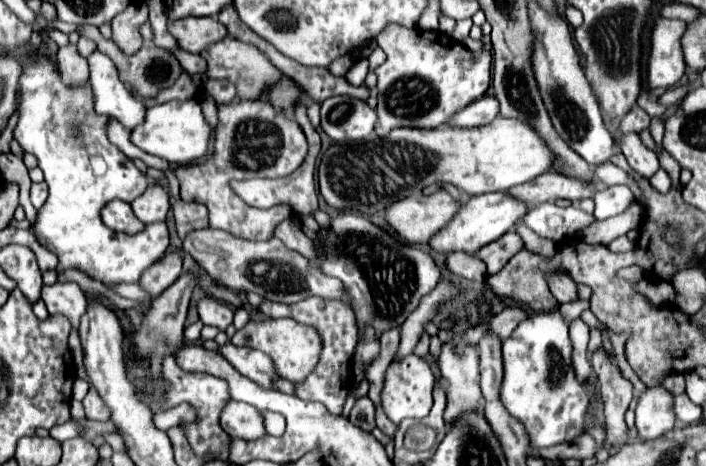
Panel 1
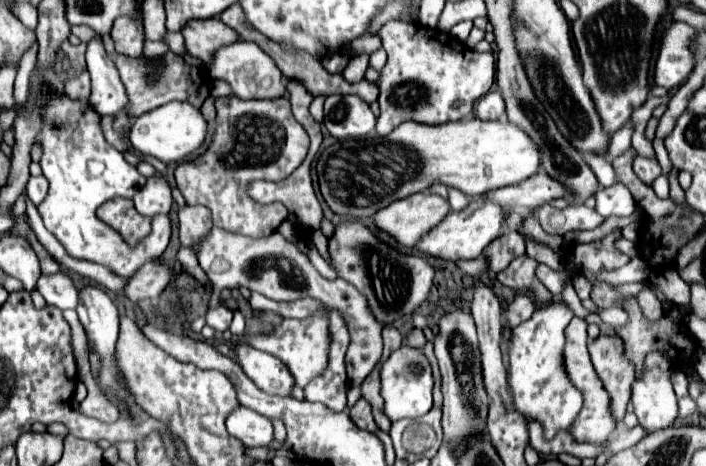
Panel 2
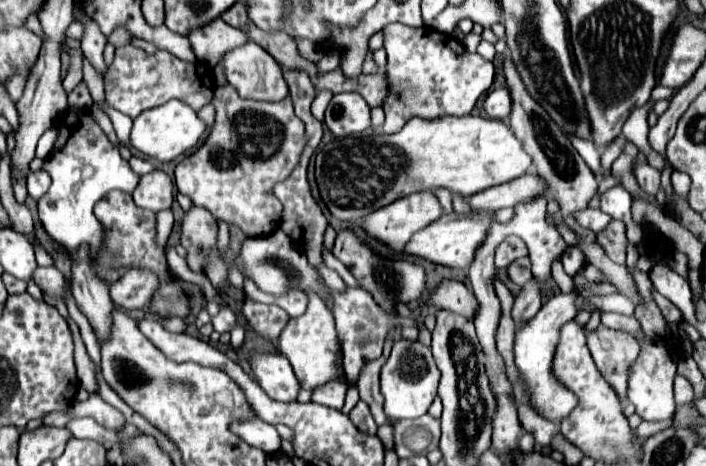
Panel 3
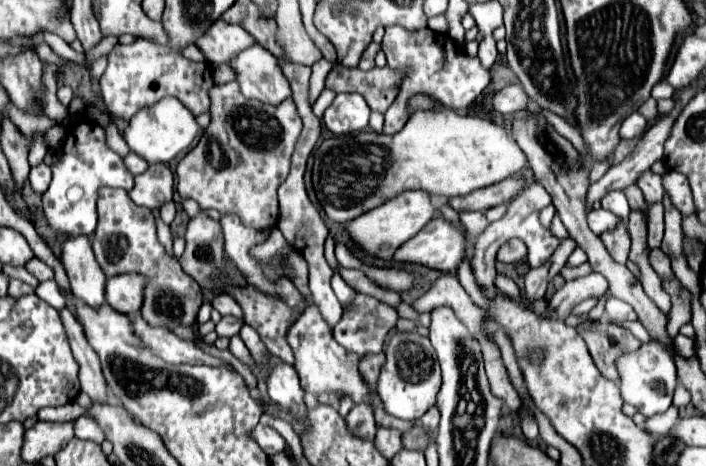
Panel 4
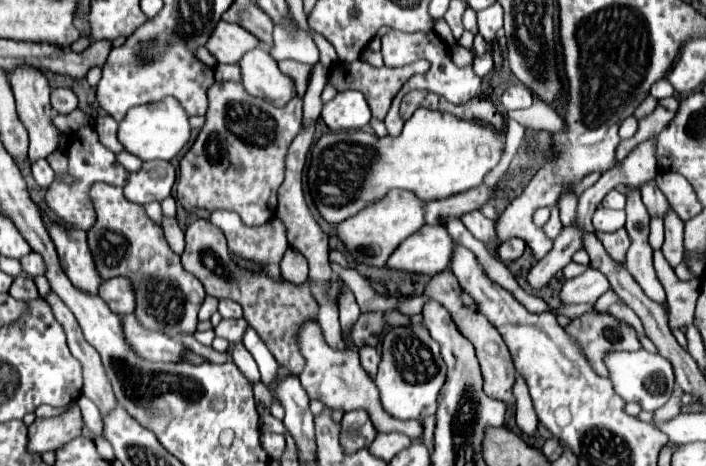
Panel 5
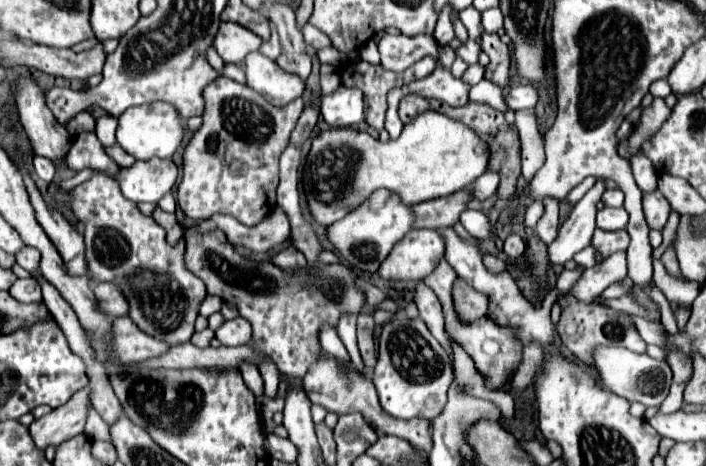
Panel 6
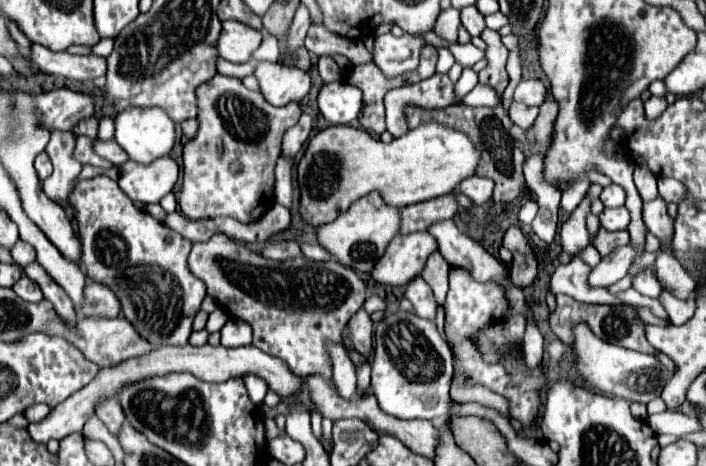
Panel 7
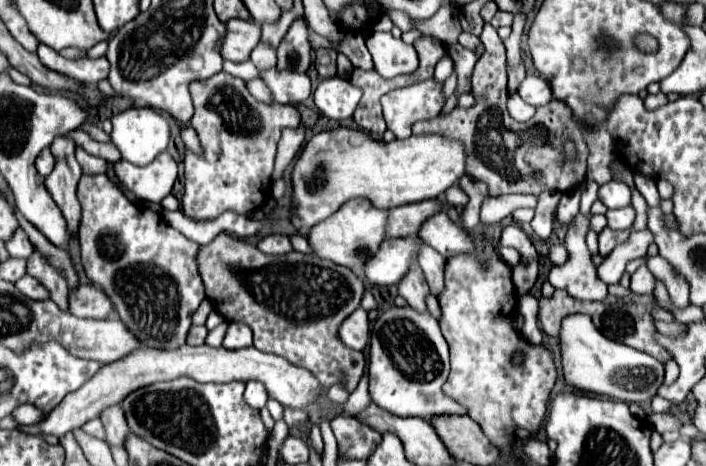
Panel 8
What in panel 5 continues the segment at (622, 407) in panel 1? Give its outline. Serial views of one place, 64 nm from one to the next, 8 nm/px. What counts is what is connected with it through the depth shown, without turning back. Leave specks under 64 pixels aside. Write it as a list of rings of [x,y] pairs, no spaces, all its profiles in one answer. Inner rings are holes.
[[[584,312],[578,318],[572,318],[566,326],[568,334],[578,342],[588,364],[598,372],[598,376],[608,376],[604,366],[604,354],[610,350],[640,350],[642,344],[636,336],[636,330],[616,320],[608,312]]]

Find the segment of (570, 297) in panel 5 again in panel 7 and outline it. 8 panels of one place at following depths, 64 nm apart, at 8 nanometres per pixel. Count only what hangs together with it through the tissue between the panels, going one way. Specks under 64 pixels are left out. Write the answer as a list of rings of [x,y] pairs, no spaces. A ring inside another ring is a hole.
[[[626,244],[622,248],[616,248],[608,256],[602,258],[602,262],[590,272],[590,284],[592,286],[612,286],[614,282],[622,280],[628,274],[628,268],[638,254],[638,248],[634,244]]]

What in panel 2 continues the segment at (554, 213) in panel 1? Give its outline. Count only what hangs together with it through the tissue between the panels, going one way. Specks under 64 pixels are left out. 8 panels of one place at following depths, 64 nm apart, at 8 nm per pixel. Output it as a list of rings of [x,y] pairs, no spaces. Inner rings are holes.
[[[544,204],[534,212],[534,216],[540,220],[546,232],[560,236],[564,236],[568,230],[594,230],[604,222],[596,210],[590,210],[586,206],[568,206],[564,210],[558,210],[550,204]]]

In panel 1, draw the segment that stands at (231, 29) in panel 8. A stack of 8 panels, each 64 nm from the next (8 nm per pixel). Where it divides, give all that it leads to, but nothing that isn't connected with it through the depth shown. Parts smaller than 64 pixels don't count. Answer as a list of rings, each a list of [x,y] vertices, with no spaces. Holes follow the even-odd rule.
[[[187,17],[168,24],[170,34],[180,42],[180,48],[202,54],[208,44],[224,40],[228,36],[226,26],[213,17]]]

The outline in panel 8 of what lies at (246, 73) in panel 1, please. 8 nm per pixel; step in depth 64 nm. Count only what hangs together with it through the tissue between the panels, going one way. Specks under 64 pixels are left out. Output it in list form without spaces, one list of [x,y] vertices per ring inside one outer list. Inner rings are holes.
[[[270,68],[260,72],[266,86],[272,90],[276,102],[280,104],[302,104],[310,96],[310,78],[308,74],[298,74],[292,70],[276,70]]]

